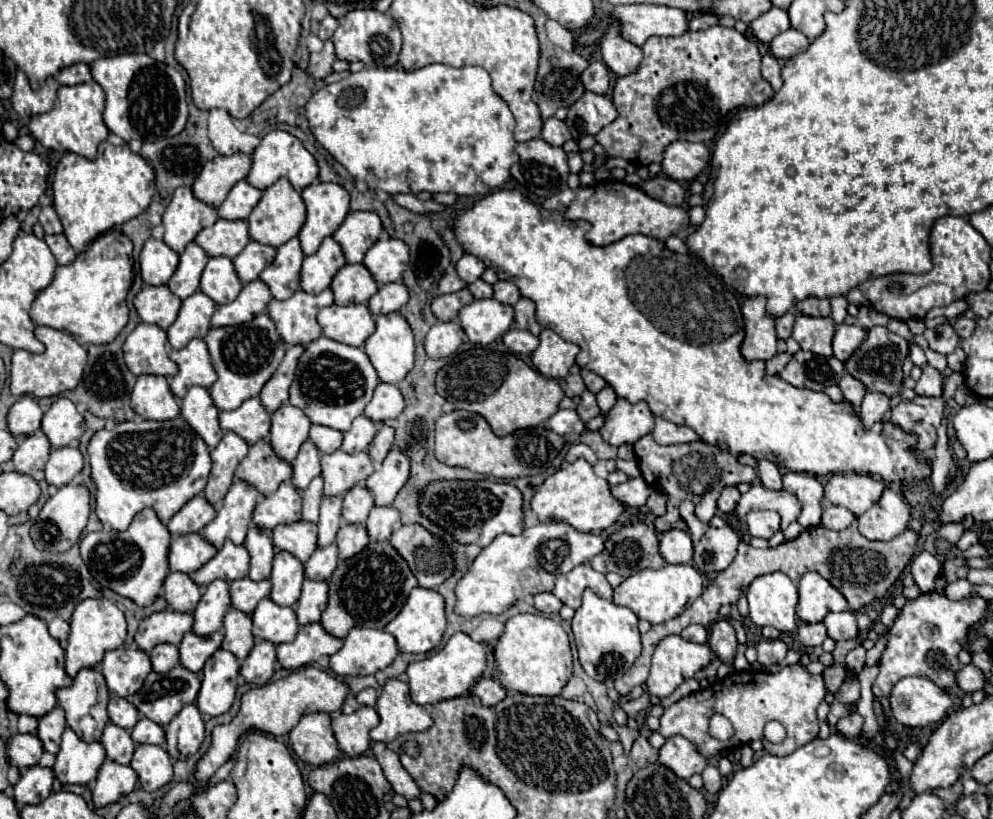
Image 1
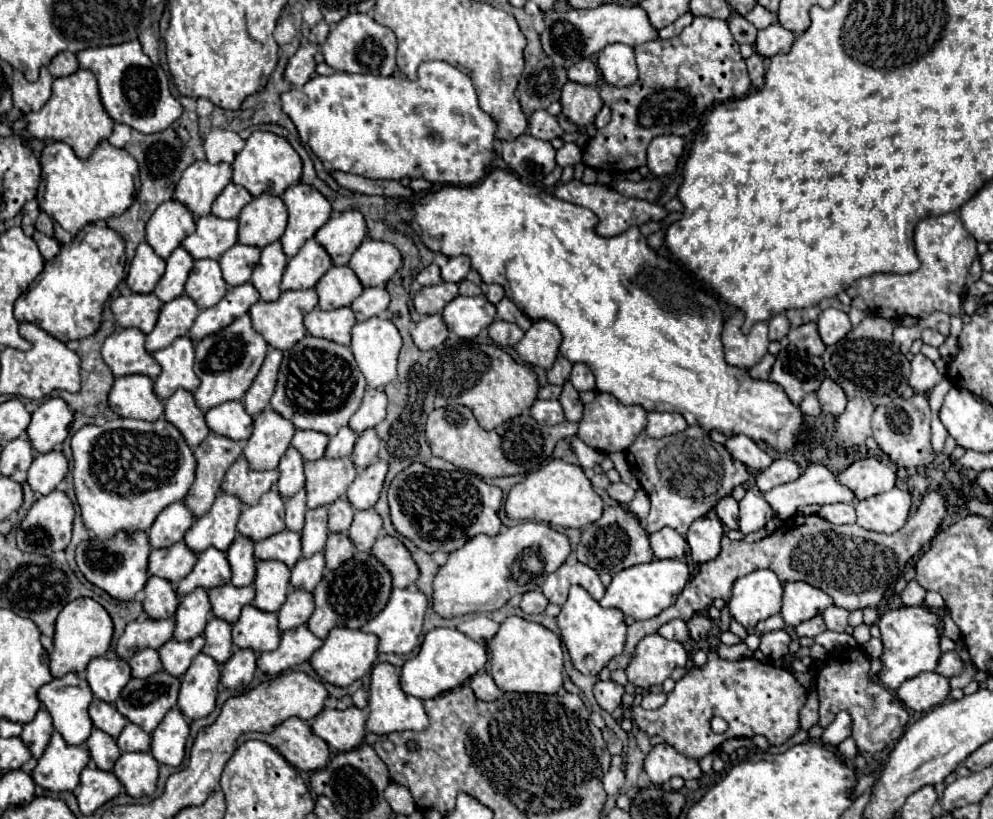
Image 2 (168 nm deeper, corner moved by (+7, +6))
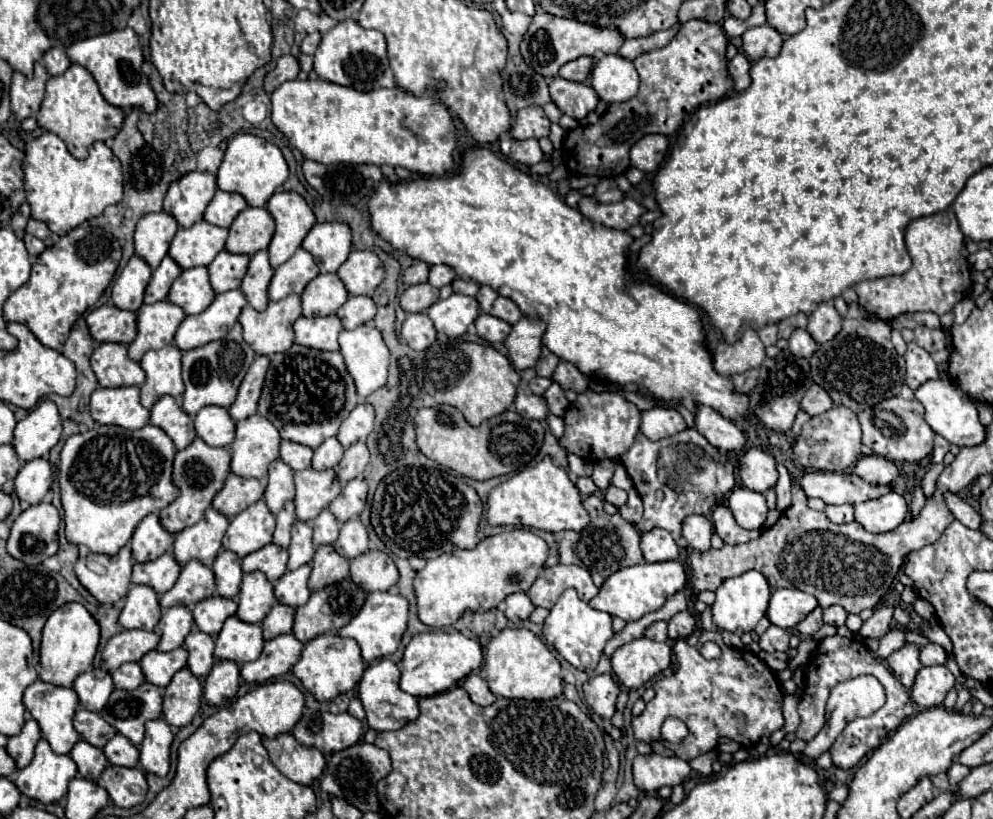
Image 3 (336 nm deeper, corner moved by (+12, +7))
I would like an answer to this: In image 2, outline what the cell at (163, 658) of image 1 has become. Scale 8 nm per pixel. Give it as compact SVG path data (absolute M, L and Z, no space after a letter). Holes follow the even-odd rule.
M145 648L145 650L139 650L131 660L131 674L135 678L143 678L143 676L151 676L155 672L161 670L161 658L159 658L159 652L153 650L153 648Z

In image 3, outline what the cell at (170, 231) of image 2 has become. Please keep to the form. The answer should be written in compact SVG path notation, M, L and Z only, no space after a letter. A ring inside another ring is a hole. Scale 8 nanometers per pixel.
M160 211L144 215L134 231L134 249L140 259L144 259L152 269L160 265L166 257L172 237L178 231L178 223L172 215Z

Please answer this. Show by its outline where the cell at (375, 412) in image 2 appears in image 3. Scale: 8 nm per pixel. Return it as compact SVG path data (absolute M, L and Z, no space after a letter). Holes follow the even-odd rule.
M360 403L356 409L342 421L338 441L344 449L348 449L352 443L364 441L374 427L374 407Z

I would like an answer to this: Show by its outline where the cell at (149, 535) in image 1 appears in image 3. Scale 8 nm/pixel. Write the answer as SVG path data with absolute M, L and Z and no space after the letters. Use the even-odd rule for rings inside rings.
M126 545L112 557L90 553L88 557L78 559L76 577L98 603L116 603L128 591L132 565L134 559Z

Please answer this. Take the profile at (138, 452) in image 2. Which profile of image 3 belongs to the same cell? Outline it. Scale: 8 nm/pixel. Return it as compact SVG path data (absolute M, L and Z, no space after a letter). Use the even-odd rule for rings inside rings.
M98 425L86 433L68 437L58 467L68 543L86 545L92 553L116 555L146 515L162 511L178 497L178 489L170 483L174 453L170 437L154 425L136 431Z

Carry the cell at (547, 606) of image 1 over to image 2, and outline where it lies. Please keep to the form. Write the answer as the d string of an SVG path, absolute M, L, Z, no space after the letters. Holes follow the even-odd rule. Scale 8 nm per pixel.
M539 590L525 592L525 594L523 594L523 600L521 600L521 608L523 608L523 612L527 612L527 614L541 614L541 612L545 612L547 604L549 604L549 600L547 600L547 598L543 596L543 592L539 592Z

